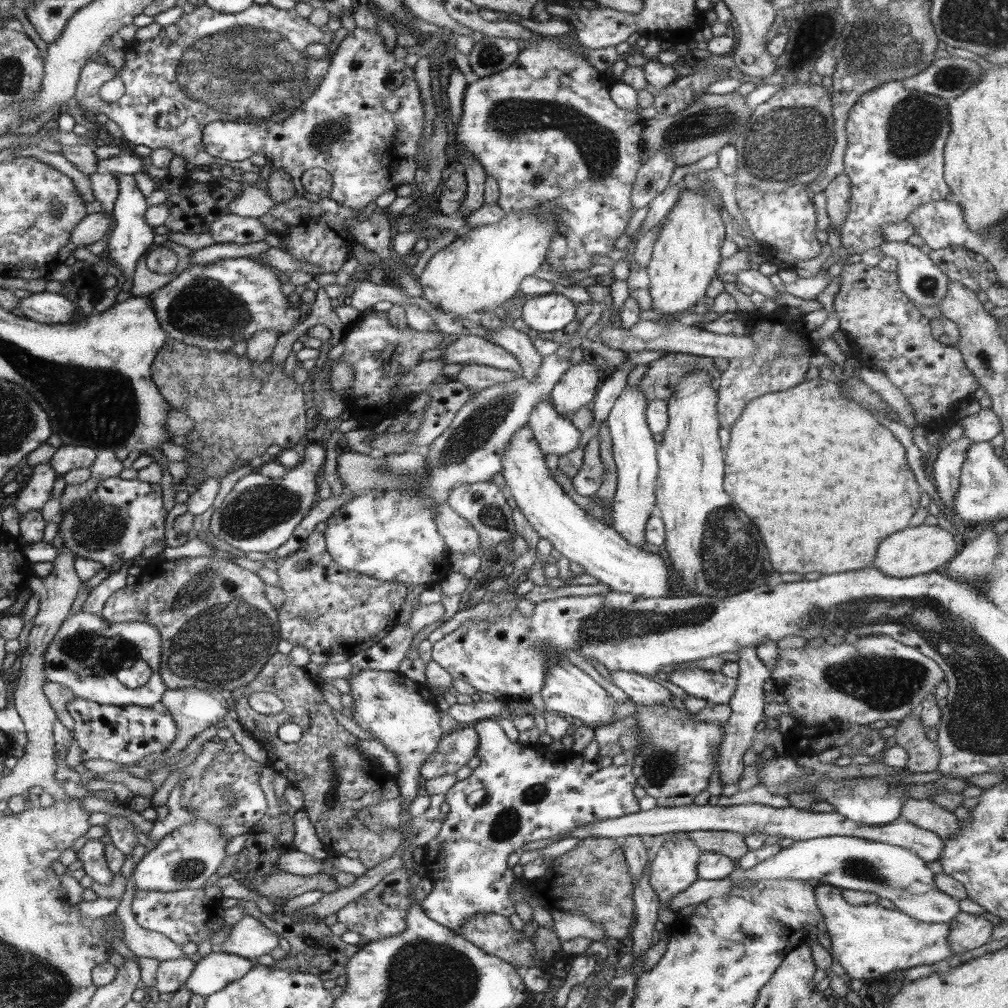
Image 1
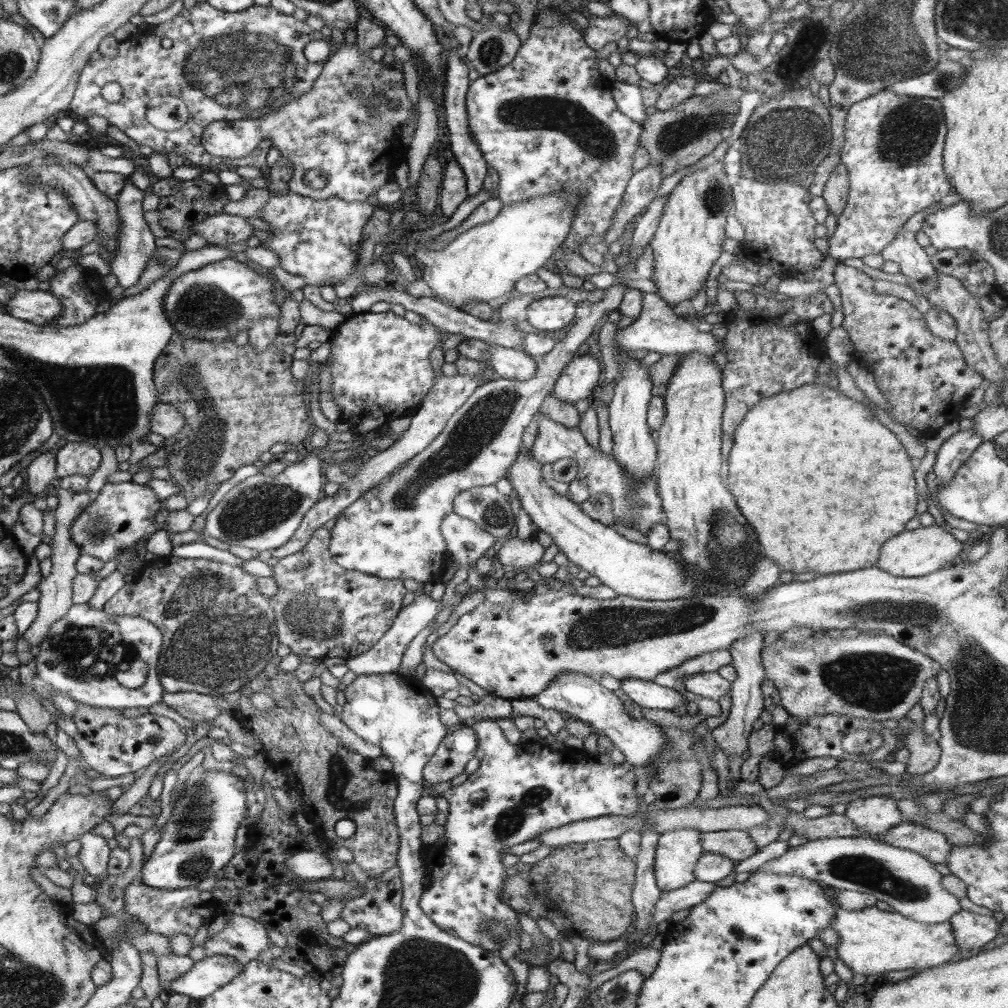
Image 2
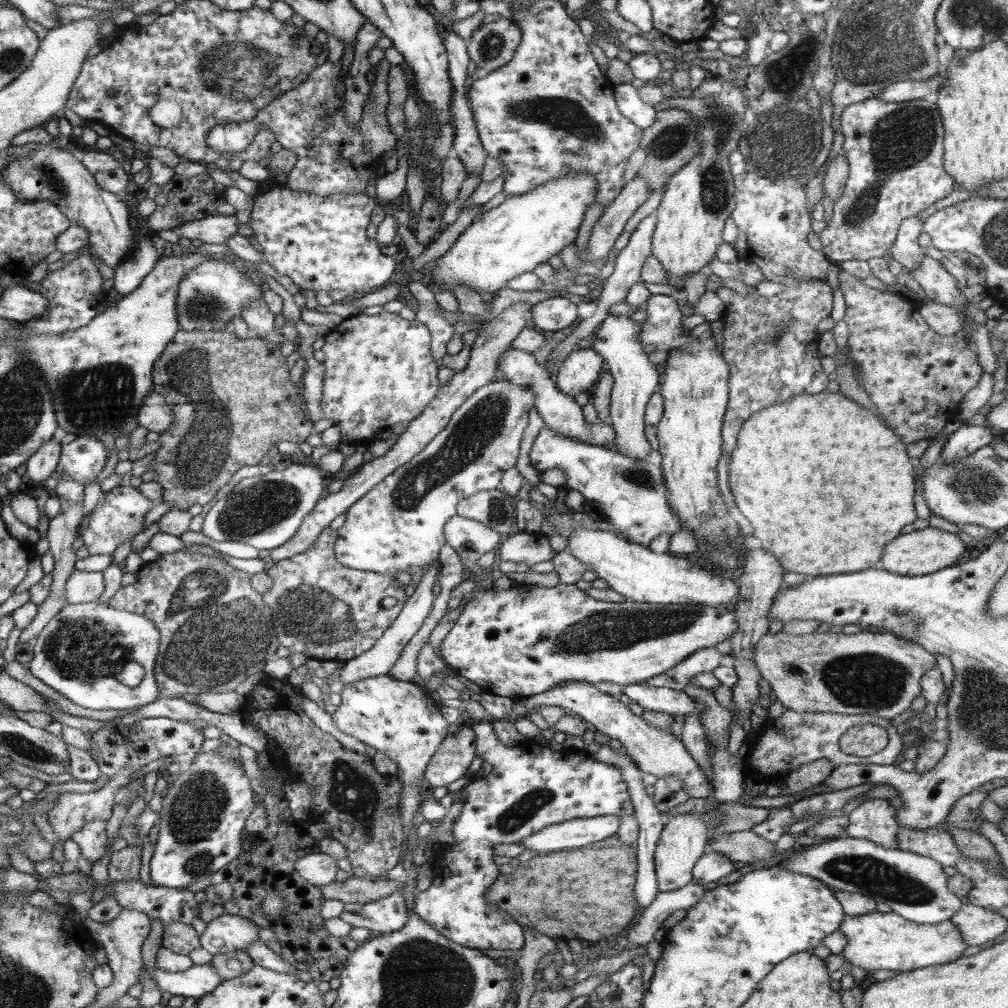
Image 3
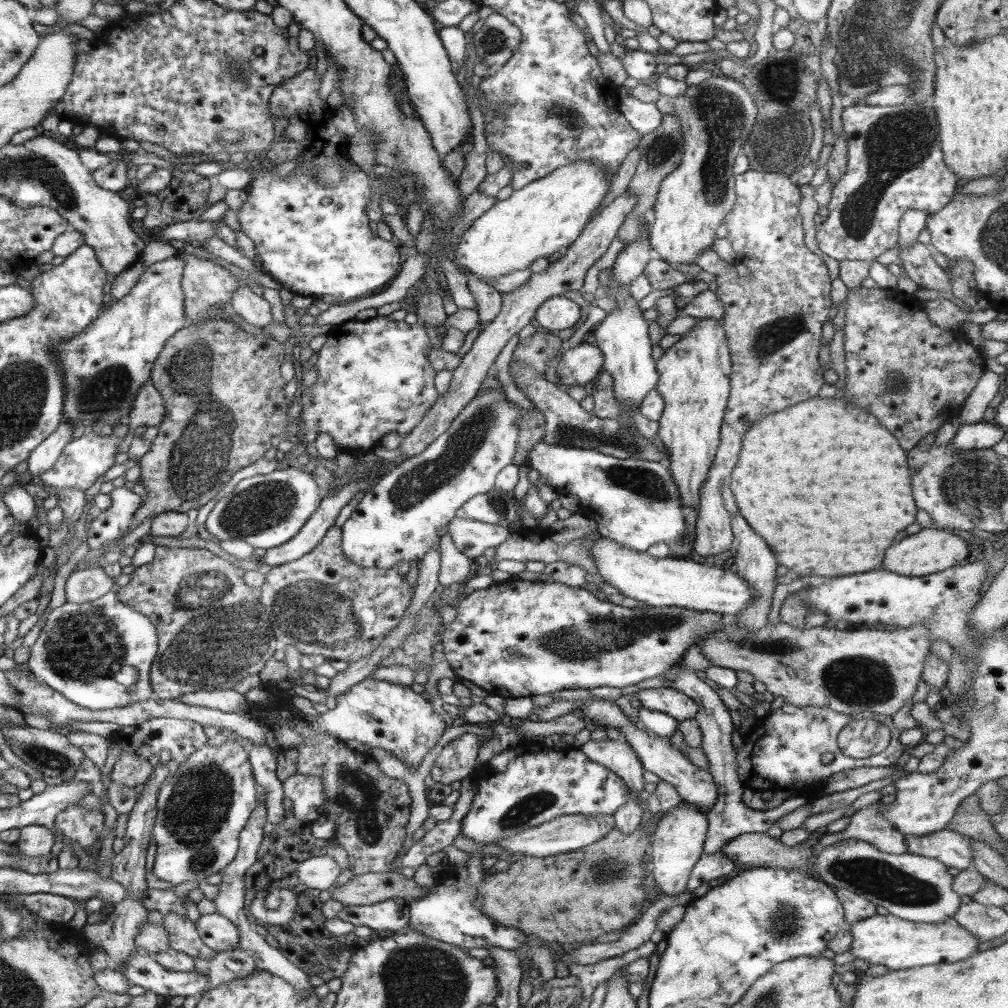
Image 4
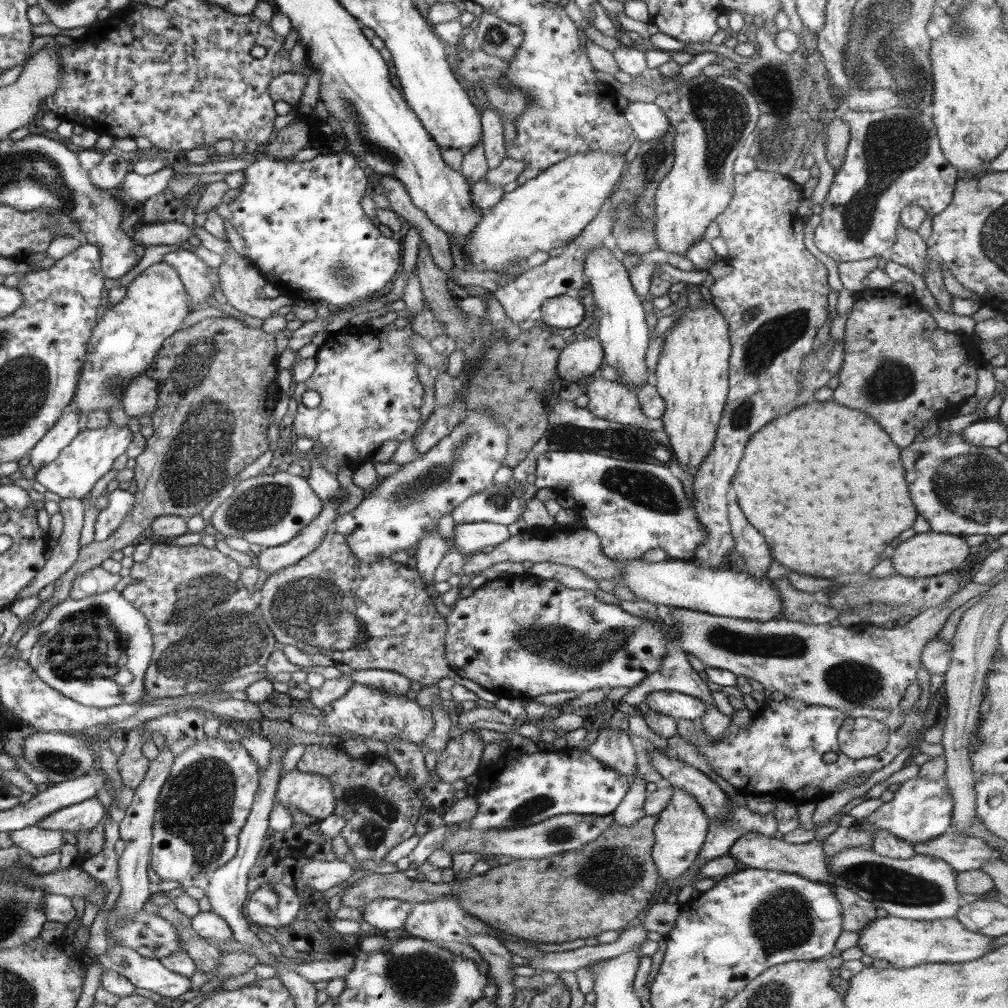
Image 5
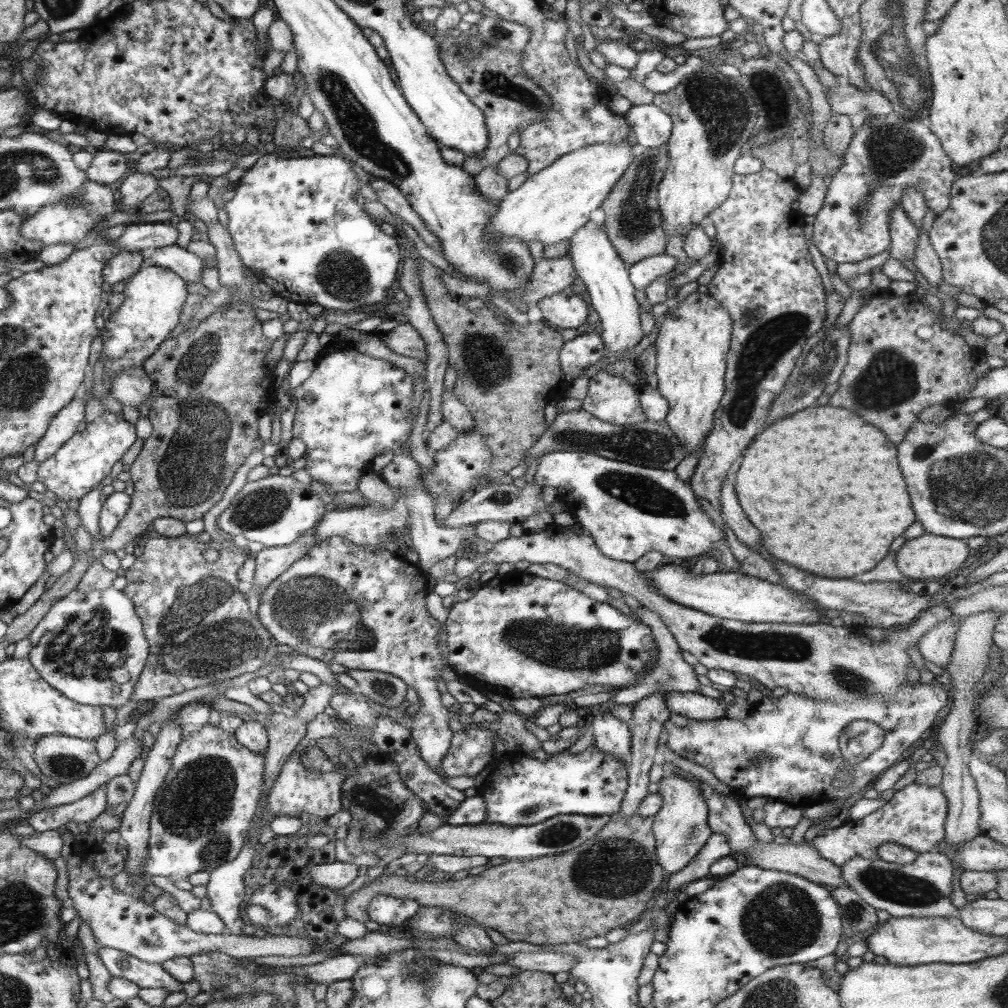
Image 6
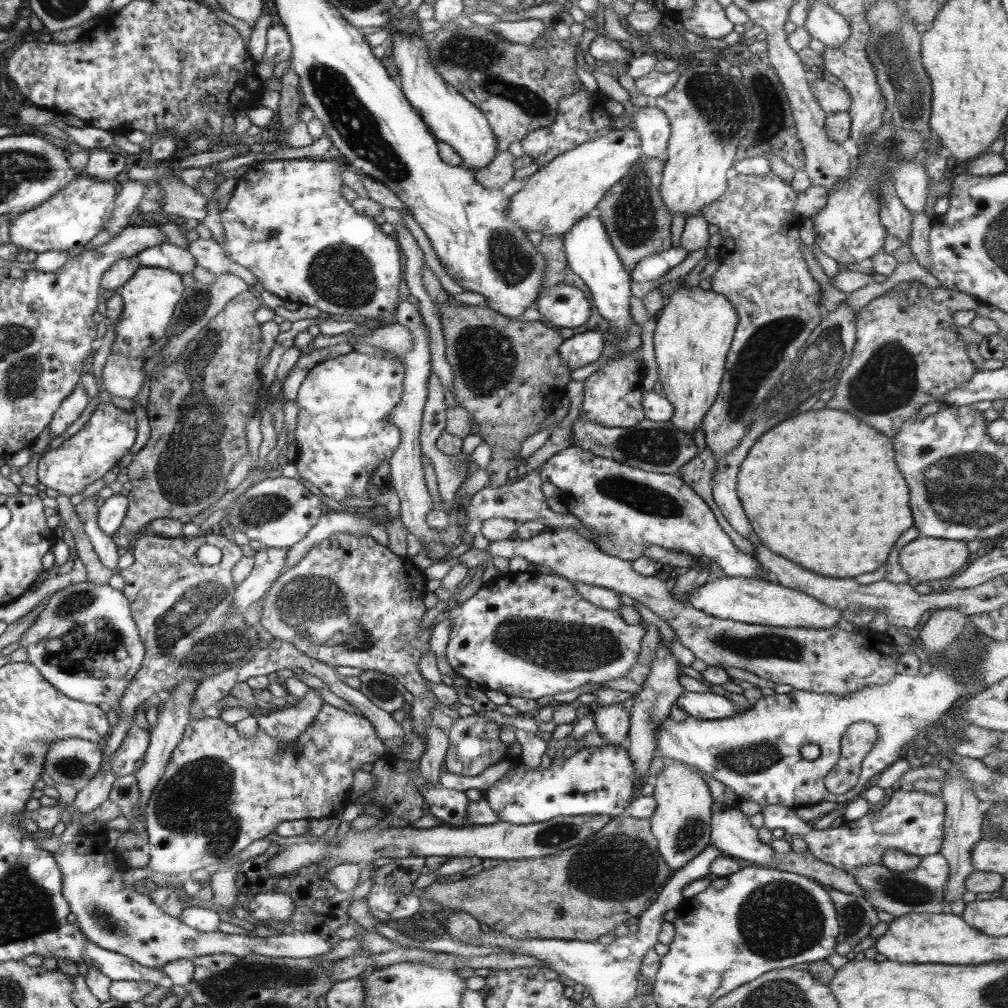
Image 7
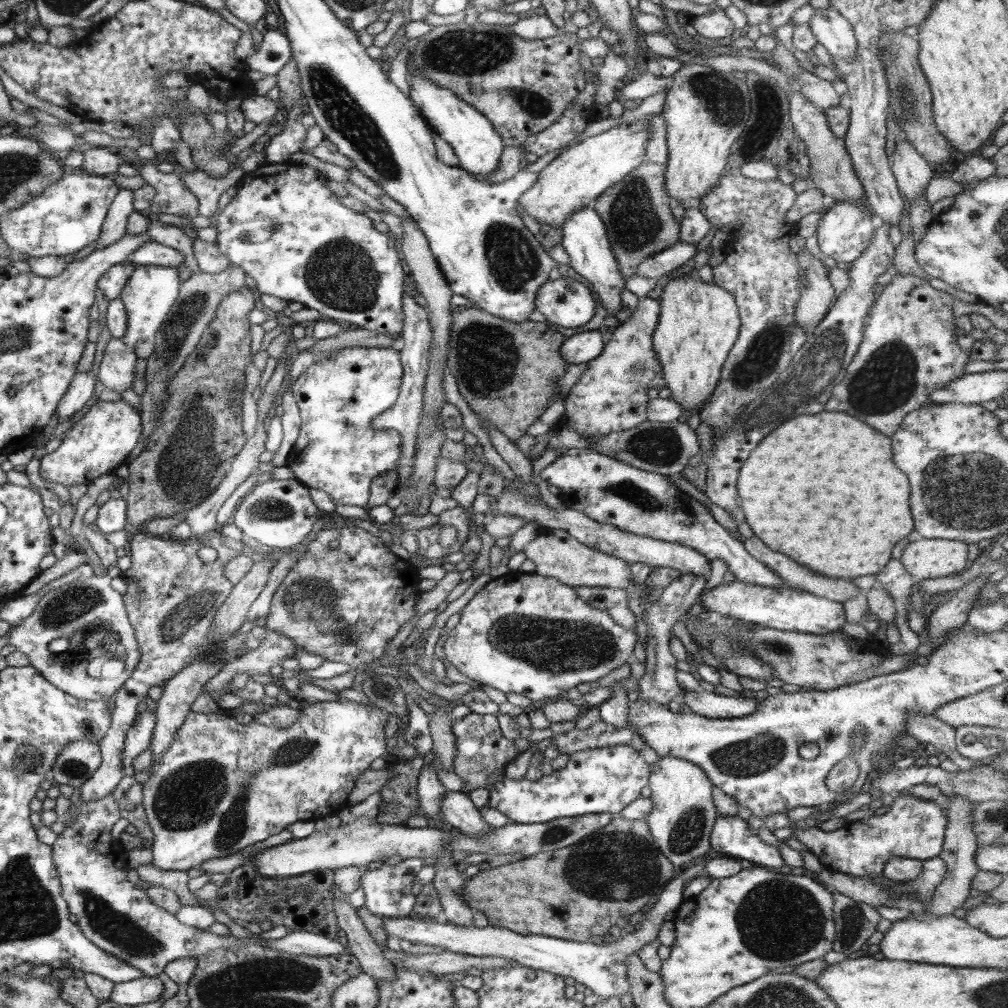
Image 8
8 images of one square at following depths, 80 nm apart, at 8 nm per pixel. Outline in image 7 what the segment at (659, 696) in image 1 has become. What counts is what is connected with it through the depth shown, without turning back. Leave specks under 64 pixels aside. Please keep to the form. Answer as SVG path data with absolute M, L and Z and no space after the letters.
M684 689L675 704L686 711L686 714L704 720L723 719L742 714L738 706L734 706L727 697L711 691L700 693Z

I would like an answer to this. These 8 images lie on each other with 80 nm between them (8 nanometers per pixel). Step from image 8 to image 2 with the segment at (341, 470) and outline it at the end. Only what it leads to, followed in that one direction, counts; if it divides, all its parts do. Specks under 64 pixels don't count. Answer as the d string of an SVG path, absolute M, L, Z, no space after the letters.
M390 310L382 313L355 313L337 326L328 342L331 344L330 355L334 358L330 392L340 407L340 421L349 424L349 431L355 436L374 435L374 430L387 427L393 419L412 416L432 388L434 370L428 356L441 342L441 336L427 320L412 323Z

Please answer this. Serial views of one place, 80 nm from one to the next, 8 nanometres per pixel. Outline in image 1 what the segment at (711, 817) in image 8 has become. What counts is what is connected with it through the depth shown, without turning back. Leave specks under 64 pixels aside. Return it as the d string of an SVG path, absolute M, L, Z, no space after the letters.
M678 832L668 834L665 841L654 851L650 862L649 885L657 892L657 900L660 901L658 919L666 924L671 924L678 917L675 912L670 912L666 903L679 892L684 892L691 884L699 879L697 864L701 850L687 837L687 833Z

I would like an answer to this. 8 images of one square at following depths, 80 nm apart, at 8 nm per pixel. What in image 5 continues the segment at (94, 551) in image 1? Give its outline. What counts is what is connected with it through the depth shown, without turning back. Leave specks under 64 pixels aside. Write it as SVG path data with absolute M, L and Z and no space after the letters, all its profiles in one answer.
M114 490L106 496L108 507L100 509L95 522L94 541L102 542L119 530L120 525L128 518L132 507L135 506L135 494L126 490Z

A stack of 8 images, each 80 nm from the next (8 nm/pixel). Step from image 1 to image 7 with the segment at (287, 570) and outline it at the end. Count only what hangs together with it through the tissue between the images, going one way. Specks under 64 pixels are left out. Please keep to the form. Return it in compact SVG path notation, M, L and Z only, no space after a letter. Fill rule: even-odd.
M336 532L331 537L325 538L322 542L315 544L294 568L290 568L286 574L282 574L282 576L271 584L270 588L266 591L266 594L261 598L262 610L259 623L262 628L268 630L274 638L291 642L300 651L303 651L305 655L311 655L313 659L319 660L320 662L329 664L333 667L352 666L352 668L362 668L362 670L375 670L383 672L384 674L389 674L398 680L398 682L401 682L407 688L407 691L411 692L415 697L414 702L411 704L413 730L417 732L418 736L423 736L425 744L424 753L419 759L419 771L421 777L427 782L427 785L429 785L430 783L438 783L438 776L440 776L440 772L444 770L443 762L445 756L448 754L449 736L444 732L444 729L440 726L436 726L430 718L430 711L437 708L437 699L436 695L434 695L434 693L430 691L428 685L426 685L427 680L418 668L418 662L420 662L422 656L431 650L430 630L432 630L432 628L420 627L420 622L422 622L422 618L424 618L424 614L426 614L427 611L423 601L427 594L426 583L427 580L424 578L423 572L418 569L408 557L401 557L392 553L387 546L380 545L369 534L354 536L353 534L346 534L345 532ZM331 540L336 540L336 542L338 542L338 548L332 548Z

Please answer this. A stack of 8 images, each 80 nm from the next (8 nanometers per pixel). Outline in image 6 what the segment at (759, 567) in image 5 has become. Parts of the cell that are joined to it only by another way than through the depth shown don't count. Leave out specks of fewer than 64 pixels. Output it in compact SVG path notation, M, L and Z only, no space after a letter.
M740 461L736 466L732 467L730 474L726 475L726 480L722 483L722 489L720 489L720 495L718 495L718 502L720 503L720 510L725 524L732 529L735 537L748 548L758 551L758 544L760 544L762 536L756 530L756 526L752 526L748 522L746 514L742 512L742 508L738 504L739 501L734 491L738 464L740 464Z

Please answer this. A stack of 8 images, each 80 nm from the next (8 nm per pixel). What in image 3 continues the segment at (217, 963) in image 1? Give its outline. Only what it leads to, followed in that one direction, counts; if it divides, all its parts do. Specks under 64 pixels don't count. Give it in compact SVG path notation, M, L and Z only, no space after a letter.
M206 963L204 966L197 966L194 964L189 970L184 970L184 972L180 973L162 971L158 969L158 966L154 967L154 969L148 969L148 967L146 967L146 964L142 964L142 974L140 974L140 977L138 978L142 978L142 976L150 976L150 978L152 978L152 982L154 982L154 984L160 988L160 991L168 997L184 996L185 998L199 999L200 997L205 997L209 993L212 993L212 990L215 990L216 987L220 986L220 983L223 982L220 980L220 976L218 975L218 972L216 972L216 968L212 966L212 963Z

